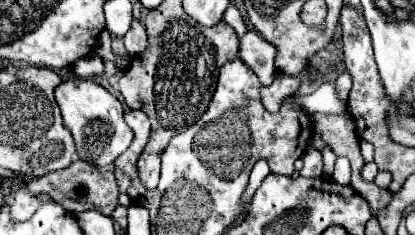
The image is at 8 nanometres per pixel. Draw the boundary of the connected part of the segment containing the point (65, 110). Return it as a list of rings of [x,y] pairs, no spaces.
[[[72,77],[68,81],[62,81],[54,89],[54,93],[56,93],[56,103],[62,111],[64,125],[74,135],[76,153],[82,161],[94,163],[96,167],[108,167],[116,161],[118,155],[122,155],[128,149],[128,145],[134,139],[134,133],[124,121],[122,103],[102,85],[98,85],[92,79]]]

